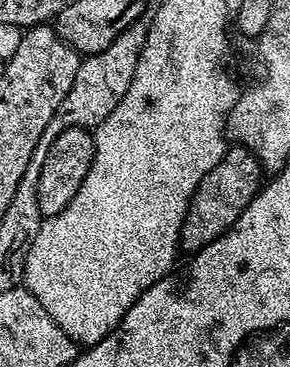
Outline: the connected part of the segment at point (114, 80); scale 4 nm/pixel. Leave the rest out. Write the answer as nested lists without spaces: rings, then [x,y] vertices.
[[[145,21],[133,22],[131,26],[124,28],[124,32],[120,32],[120,36],[116,36],[116,40],[112,40],[112,44],[108,44],[108,48],[104,48],[104,52],[85,55],[79,61],[76,80],[72,80],[72,88],[68,88],[68,96],[64,96],[56,116],[52,116],[48,128],[44,128],[44,136],[40,136],[32,152],[32,160],[45,160],[52,140],[60,136],[60,132],[73,126],[97,128],[103,120],[112,116],[116,104],[124,100],[128,92],[128,84],[132,84],[132,76],[136,72],[140,52],[146,43],[147,29]]]

